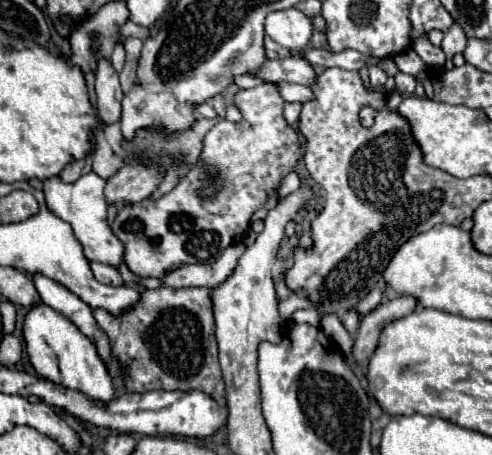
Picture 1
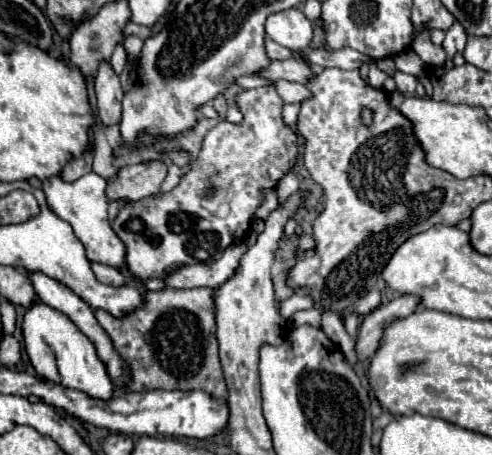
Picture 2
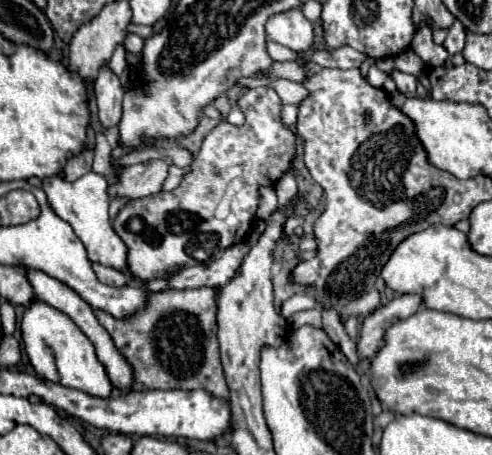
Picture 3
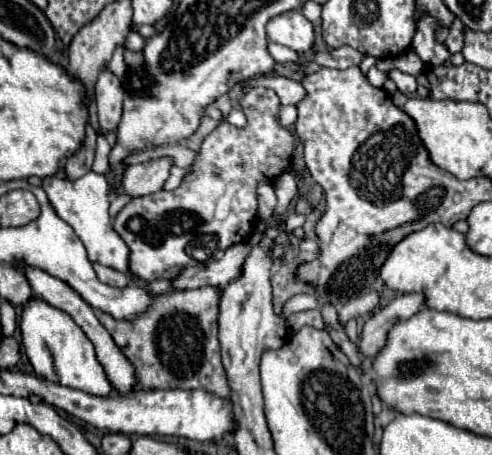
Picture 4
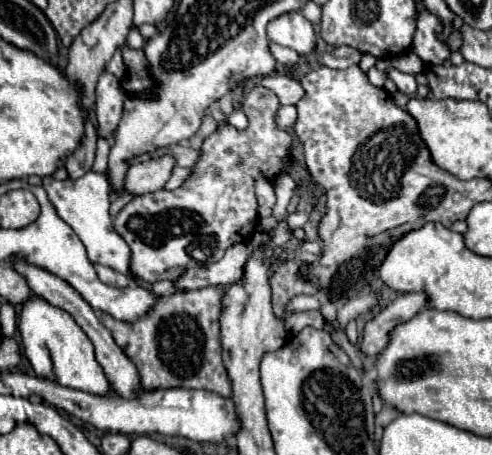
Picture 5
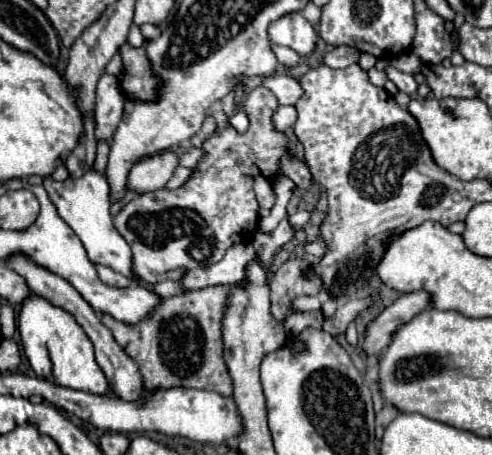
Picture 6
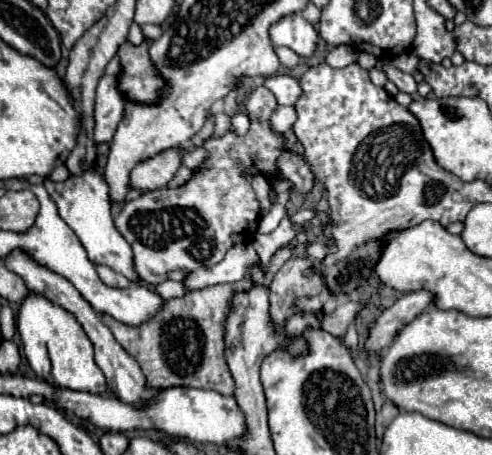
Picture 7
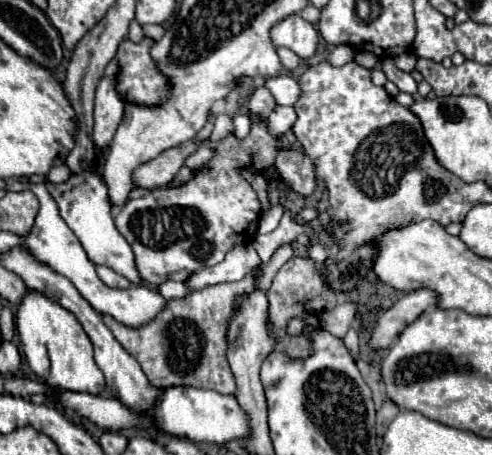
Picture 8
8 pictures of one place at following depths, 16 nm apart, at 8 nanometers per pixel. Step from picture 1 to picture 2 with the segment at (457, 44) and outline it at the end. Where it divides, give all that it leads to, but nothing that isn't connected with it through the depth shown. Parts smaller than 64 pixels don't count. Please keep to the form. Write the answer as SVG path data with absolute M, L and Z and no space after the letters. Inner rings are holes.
M454 22L452 28L446 32L442 48L448 52L448 58L452 58L456 52L462 52L466 46L466 32L460 22Z

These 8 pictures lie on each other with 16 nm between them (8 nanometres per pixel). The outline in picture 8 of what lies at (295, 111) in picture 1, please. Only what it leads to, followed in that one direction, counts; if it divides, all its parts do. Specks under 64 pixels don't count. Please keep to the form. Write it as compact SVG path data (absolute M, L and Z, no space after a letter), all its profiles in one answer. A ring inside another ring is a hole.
M276 106L268 116L268 132L276 138L284 136L296 122L296 112L292 106Z

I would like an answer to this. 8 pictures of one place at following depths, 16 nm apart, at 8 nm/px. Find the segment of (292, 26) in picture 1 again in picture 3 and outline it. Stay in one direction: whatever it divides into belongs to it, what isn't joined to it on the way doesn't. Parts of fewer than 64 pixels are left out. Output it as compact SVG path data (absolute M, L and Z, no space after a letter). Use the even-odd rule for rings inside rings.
M288 10L272 16L266 24L266 34L272 42L296 52L308 52L314 42L312 22L300 10Z

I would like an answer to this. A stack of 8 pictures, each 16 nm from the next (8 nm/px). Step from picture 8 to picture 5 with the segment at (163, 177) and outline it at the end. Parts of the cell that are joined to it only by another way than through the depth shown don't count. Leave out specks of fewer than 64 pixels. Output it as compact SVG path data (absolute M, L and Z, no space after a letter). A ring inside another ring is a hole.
M164 154L158 158L150 158L146 162L134 164L126 176L126 192L132 194L148 194L164 188L172 170L176 166L176 158L172 154Z

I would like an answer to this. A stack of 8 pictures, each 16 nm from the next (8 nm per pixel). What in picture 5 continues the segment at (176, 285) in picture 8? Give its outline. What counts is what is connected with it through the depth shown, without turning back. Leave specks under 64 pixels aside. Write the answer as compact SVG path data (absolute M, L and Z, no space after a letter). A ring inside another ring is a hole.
M162 280L162 282L152 284L152 292L154 292L156 296L170 296L170 294L180 292L180 288L176 288L176 284L174 284L172 280Z

